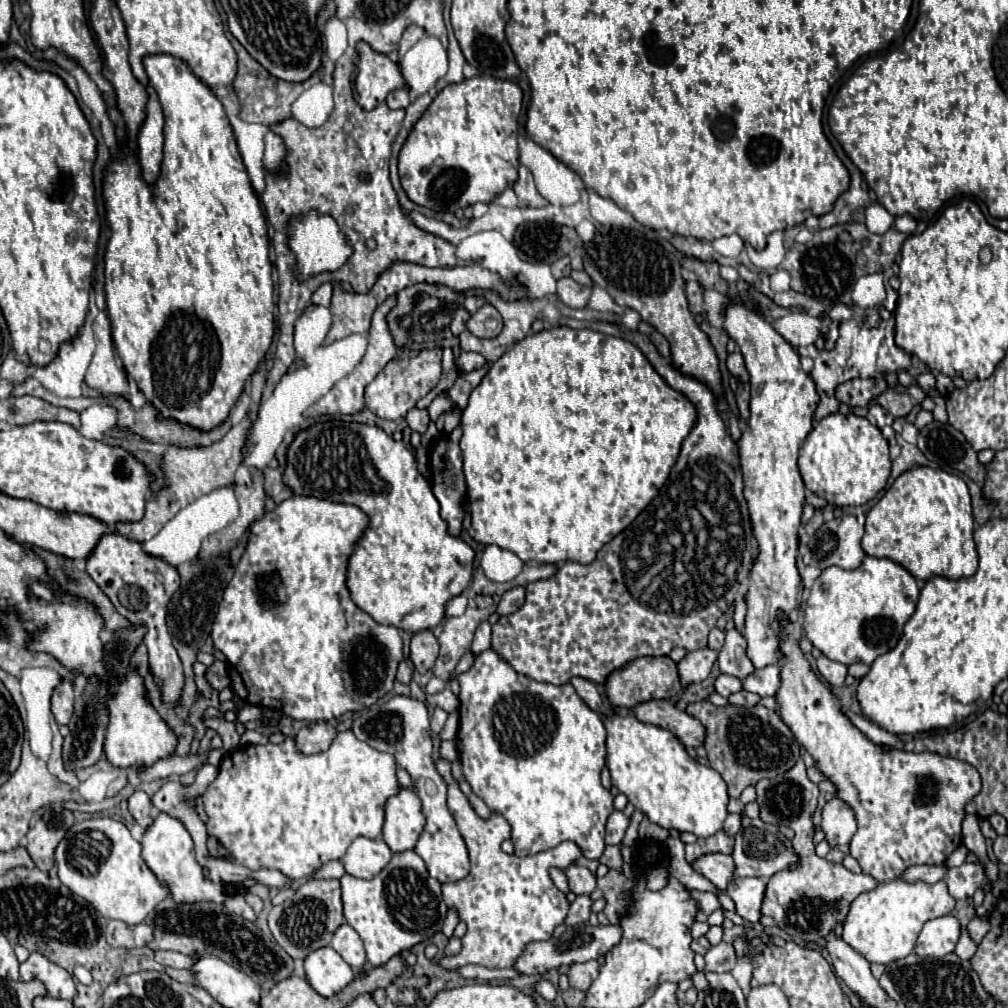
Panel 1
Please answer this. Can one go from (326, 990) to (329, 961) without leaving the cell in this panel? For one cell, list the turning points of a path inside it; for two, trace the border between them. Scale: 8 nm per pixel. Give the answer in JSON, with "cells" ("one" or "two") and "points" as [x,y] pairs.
{"cells":"one","points":[[329,981]]}

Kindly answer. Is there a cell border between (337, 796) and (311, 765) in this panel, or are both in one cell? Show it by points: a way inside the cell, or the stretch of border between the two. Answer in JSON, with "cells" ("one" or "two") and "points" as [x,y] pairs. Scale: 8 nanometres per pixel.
{"cells":"one","points":[[337,780]]}

